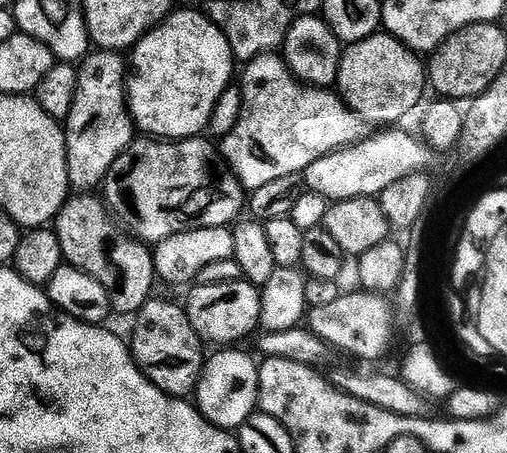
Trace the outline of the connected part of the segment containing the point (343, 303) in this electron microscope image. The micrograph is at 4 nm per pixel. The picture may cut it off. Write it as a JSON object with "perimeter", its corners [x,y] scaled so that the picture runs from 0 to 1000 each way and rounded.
{"perimeter":[[[702,645],[694,649],[671,647],[669,656],[653,660],[641,671],[641,680],[611,678],[609,684],[609,726],[615,737],[645,757],[647,766],[679,773],[684,781],[694,781],[700,790],[748,790],[763,773],[763,759],[771,751],[771,698],[775,684],[767,673],[765,660],[740,649],[722,645]]]}

